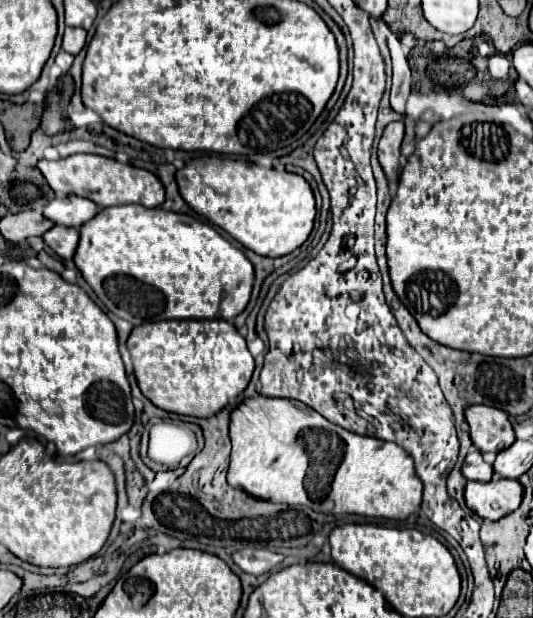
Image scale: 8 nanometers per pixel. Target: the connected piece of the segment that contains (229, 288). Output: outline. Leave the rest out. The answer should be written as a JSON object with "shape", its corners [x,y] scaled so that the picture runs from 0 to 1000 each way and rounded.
{"shape":[[[263,330],[191,337],[165,362],[150,369],[150,395],[139,424],[195,495],[251,528],[289,518],[356,515],[435,521],[462,498],[477,460],[477,434],[469,421],[394,362],[371,359],[353,346],[330,346],[304,337],[270,337]]]}

